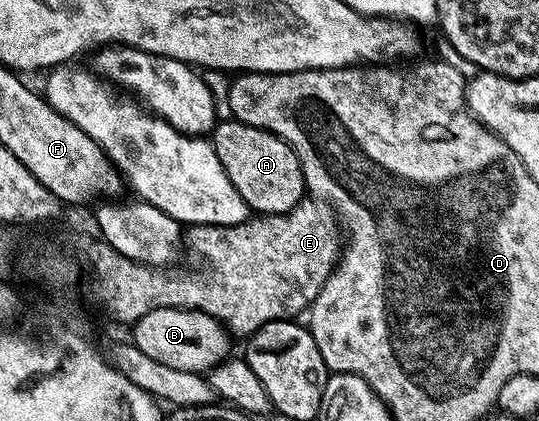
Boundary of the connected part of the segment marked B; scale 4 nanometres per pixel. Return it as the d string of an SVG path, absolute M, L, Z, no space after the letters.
M162 308L149 310L145 318L136 320L133 325L133 343L141 350L141 354L149 354L156 362L165 366L173 366L173 370L189 370L206 374L228 359L233 343L222 322L214 320L209 314L190 312L184 308Z

